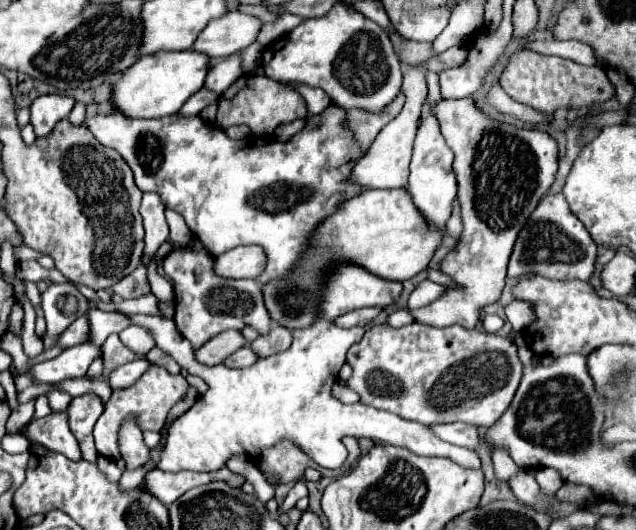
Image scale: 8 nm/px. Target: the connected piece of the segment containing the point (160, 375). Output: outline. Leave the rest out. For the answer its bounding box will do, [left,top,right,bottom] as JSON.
[96,366,188,460]

